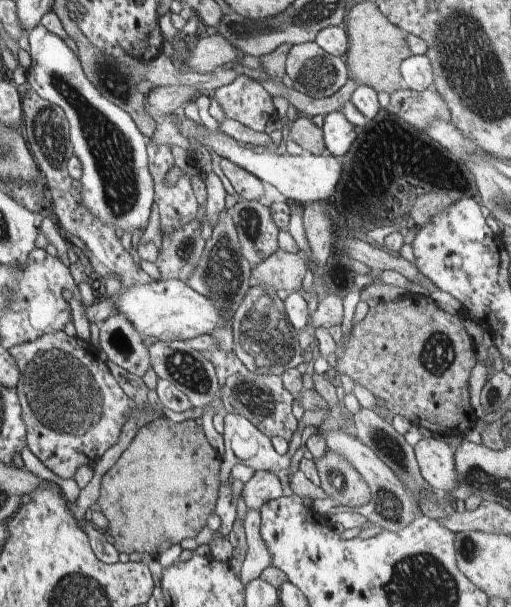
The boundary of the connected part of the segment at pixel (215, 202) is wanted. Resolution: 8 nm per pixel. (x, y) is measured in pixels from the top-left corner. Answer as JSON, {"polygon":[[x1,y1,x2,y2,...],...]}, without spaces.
{"polygon":[[211,171,206,174,205,184,208,193,206,209,206,222,201,227,201,235,204,240,211,238,213,228,217,224,220,212,224,210,226,204,227,191,225,190,221,179]]}

